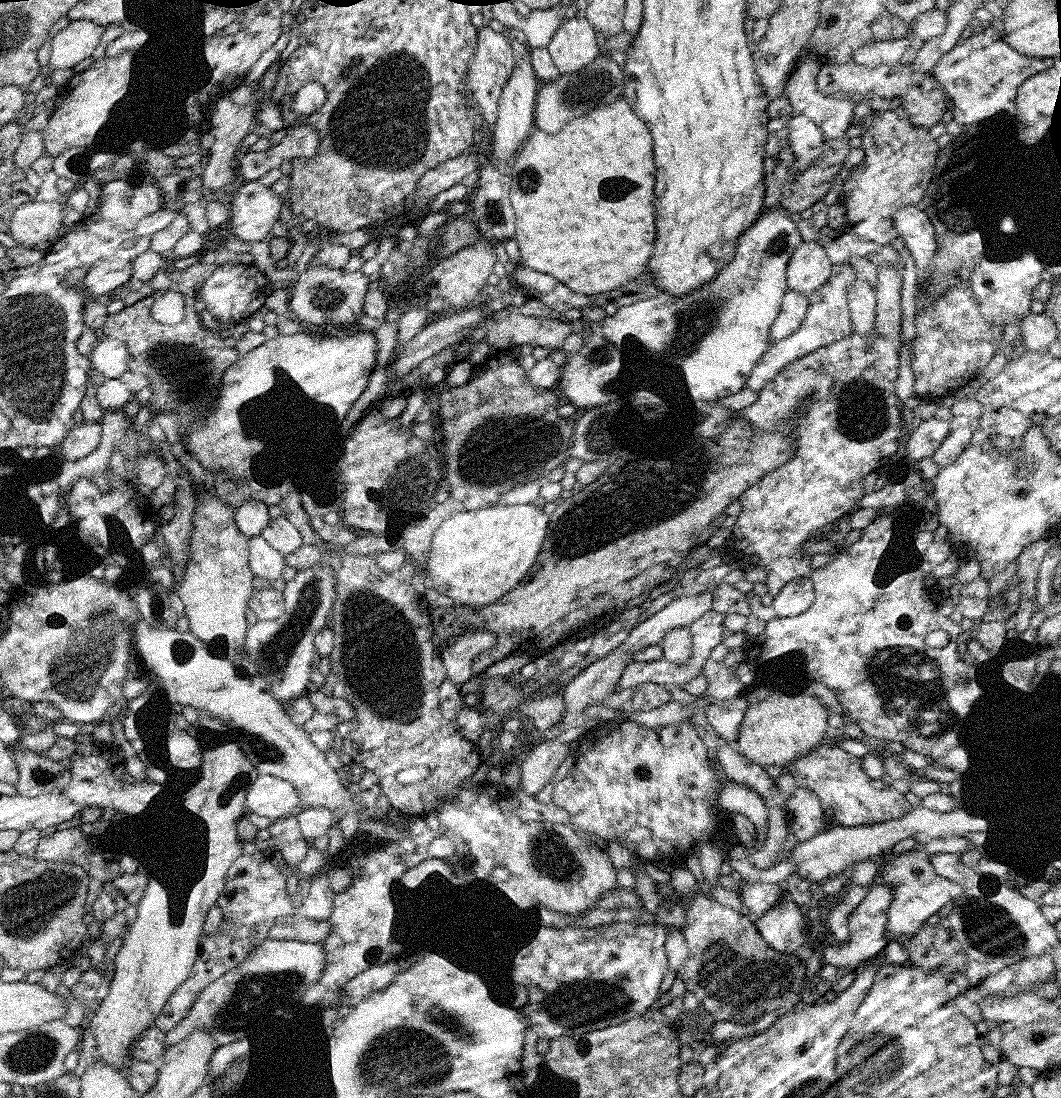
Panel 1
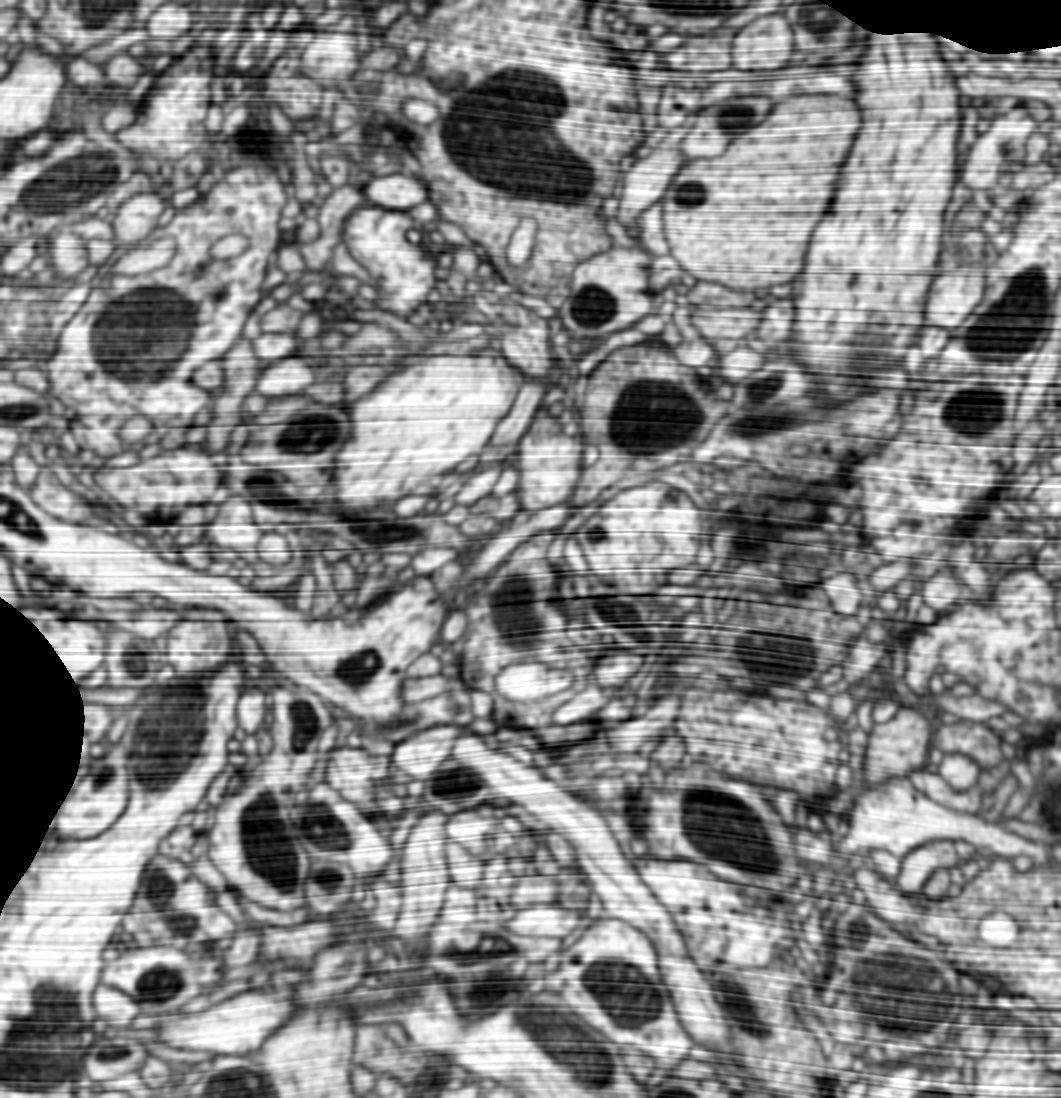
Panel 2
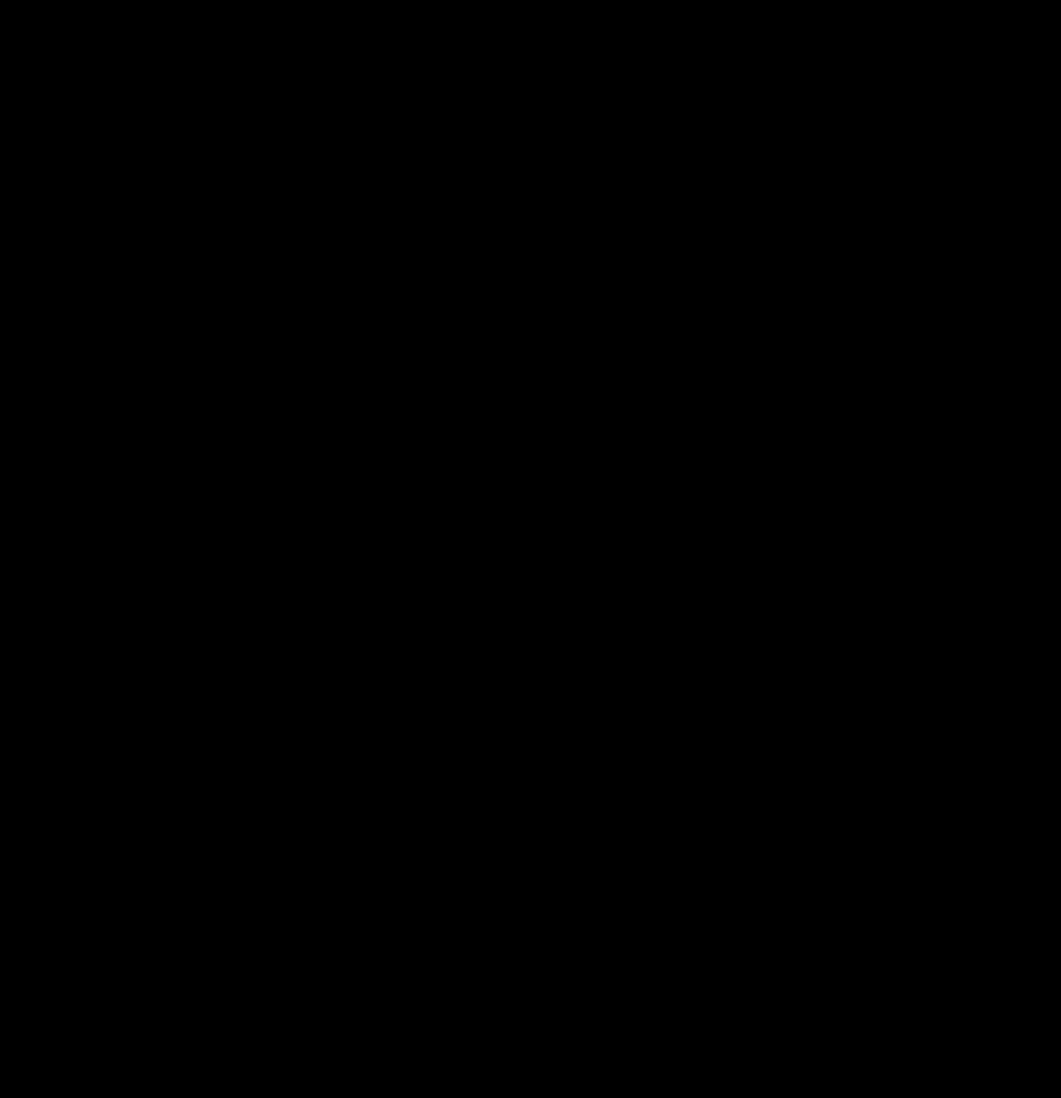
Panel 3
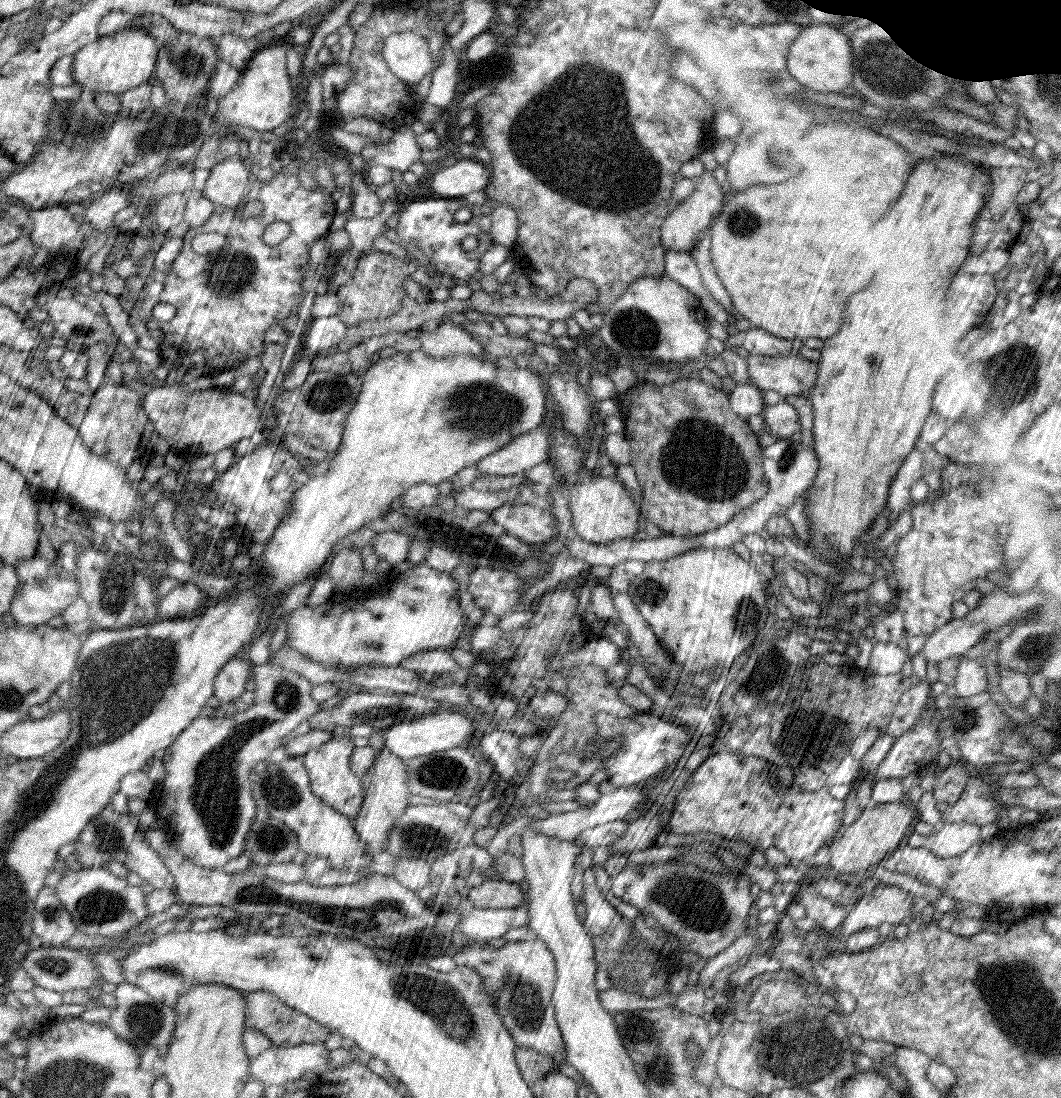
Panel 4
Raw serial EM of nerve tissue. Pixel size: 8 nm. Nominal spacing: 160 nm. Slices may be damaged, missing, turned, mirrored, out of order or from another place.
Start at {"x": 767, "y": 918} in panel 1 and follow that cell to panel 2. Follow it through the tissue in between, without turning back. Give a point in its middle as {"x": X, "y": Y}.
{"x": 915, "y": 870}

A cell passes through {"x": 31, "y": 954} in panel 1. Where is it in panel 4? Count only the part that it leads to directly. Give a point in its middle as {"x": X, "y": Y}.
{"x": 113, "y": 836}

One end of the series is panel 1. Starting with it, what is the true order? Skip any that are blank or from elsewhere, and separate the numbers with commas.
1, 2, 4

